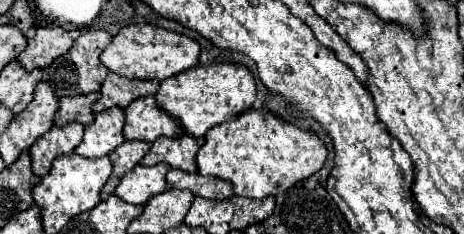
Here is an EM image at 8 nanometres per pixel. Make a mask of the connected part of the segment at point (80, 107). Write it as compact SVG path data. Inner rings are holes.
M92 92L92 94L84 94L84 96L74 96L74 98L62 98L60 100L60 108L56 112L54 122L60 126L68 124L68 122L80 122L84 126L94 122L94 112L92 106L98 102L100 94Z

